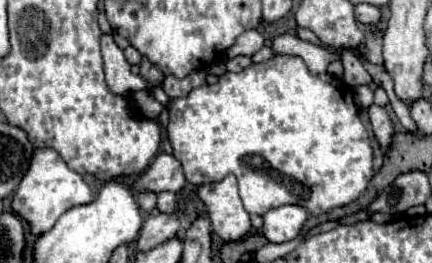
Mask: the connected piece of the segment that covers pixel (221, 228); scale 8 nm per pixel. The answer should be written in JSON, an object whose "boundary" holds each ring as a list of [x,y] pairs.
{"boundary":[[[226,176],[220,182],[198,188],[200,200],[206,204],[214,232],[224,240],[242,240],[250,232],[250,216],[238,196],[238,182],[234,176]]]}

